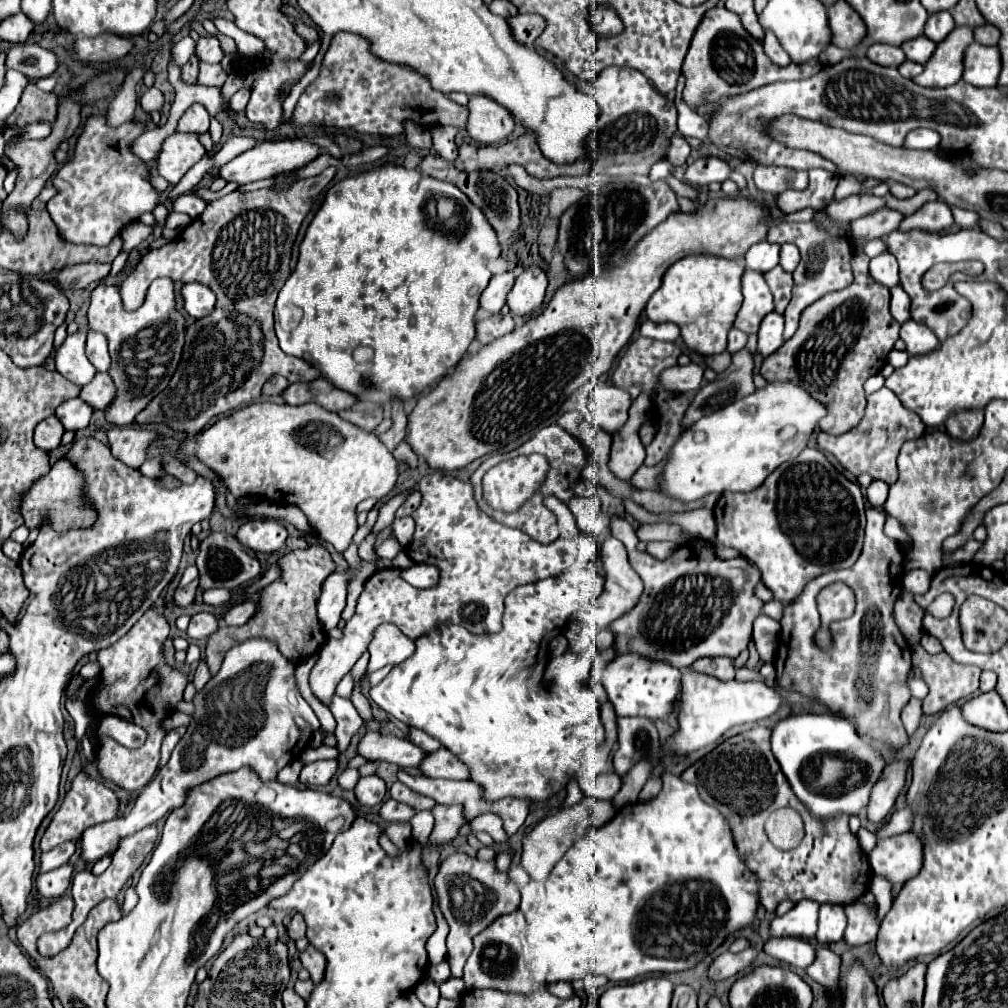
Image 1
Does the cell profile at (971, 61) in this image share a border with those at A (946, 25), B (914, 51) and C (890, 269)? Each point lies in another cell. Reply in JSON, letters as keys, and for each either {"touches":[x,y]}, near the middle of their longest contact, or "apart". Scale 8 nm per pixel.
{"A":"apart","B":"apart","C":"apart"}

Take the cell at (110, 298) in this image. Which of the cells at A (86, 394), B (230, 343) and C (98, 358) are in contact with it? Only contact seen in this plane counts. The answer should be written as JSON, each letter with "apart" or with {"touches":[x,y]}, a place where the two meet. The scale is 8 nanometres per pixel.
{"A":{"touches":[114,389]},"B":{"touches":[170,378]},"C":{"touches":[107,342]}}

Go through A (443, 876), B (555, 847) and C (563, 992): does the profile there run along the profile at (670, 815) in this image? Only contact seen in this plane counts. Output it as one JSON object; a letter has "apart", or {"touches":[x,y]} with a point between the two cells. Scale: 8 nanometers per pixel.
{"A":{"touches":[520,898]},"B":{"touches":[577,837]},"C":{"touches":[557,983]}}

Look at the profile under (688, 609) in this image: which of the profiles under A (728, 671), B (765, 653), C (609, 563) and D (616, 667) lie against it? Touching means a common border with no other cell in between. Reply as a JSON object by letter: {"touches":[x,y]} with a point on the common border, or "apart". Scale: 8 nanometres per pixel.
{"A":{"touches":[712,656]},"B":{"touches":[752,626]},"C":{"touches":[635,572]},"D":{"touches":[650,658]}}

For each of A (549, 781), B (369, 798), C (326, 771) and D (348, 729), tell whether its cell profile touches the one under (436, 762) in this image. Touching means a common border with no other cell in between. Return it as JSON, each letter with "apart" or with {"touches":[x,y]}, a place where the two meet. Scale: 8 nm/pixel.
{"A":{"touches":[458,759]},"B":"apart","C":"apart","D":"apart"}

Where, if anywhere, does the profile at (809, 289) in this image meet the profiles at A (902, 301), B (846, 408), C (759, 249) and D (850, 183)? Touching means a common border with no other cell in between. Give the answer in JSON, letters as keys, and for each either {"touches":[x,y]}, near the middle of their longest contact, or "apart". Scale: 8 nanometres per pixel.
{"A":"apart","B":{"touches":[817,300]},"C":{"touches":[772,242]},"D":"apart"}

